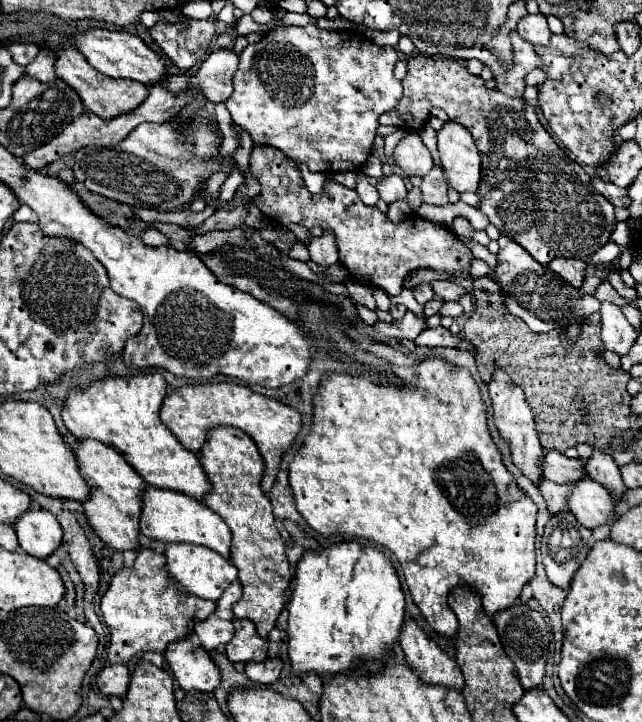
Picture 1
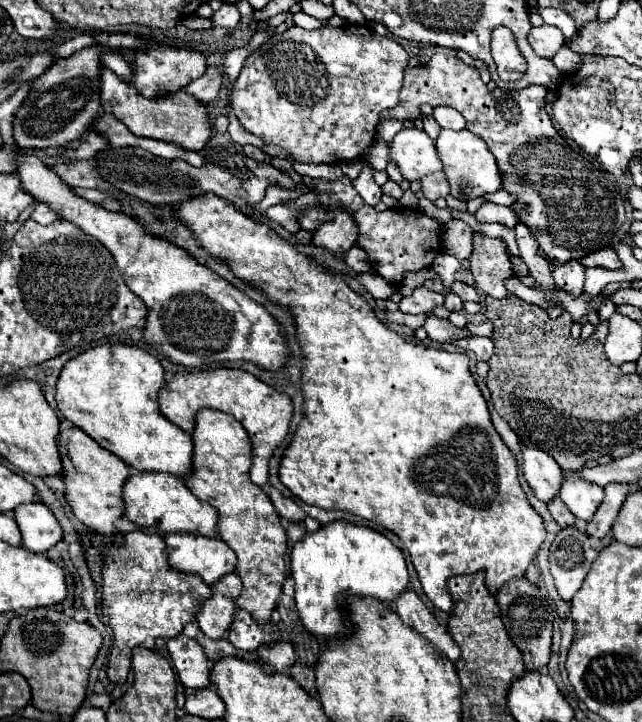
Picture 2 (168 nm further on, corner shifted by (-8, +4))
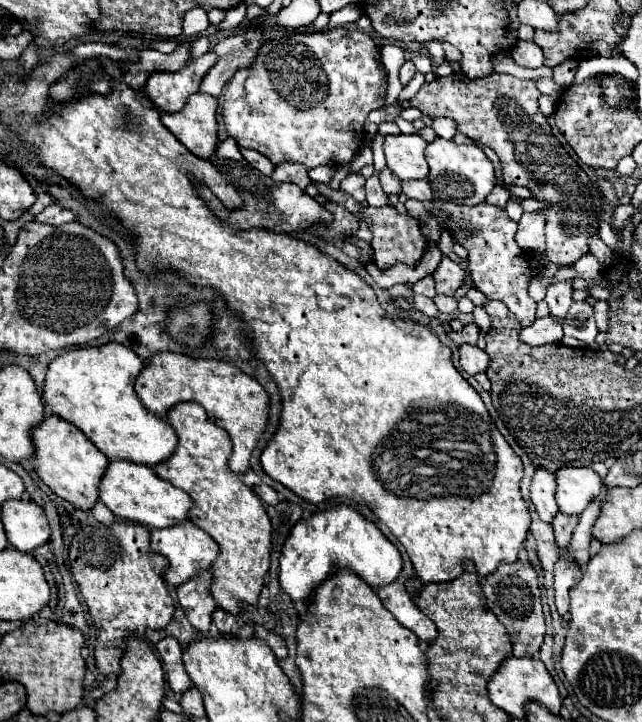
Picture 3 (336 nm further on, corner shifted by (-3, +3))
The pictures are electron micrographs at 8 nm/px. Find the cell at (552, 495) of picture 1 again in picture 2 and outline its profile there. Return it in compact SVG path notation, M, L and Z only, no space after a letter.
M555 496L551 502L547 502L547 506L549 506L549 512L551 512L553 520L555 520L561 528L565 528L565 526L573 526L575 516L571 514L571 510L563 504L563 500L561 500L559 496Z

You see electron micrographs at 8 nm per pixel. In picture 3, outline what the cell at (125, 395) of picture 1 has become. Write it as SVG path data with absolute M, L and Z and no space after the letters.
M106 343L102 347L86 347L86 349L74 349L58 355L50 365L44 381L44 403L52 409L52 413L60 415L62 419L78 425L84 435L110 459L128 459L132 463L142 463L148 467L154 467L168 459L178 443L178 437L172 427L162 417L156 417L148 413L134 393L134 381L138 373L144 369L142 359L134 355L128 347L122 347L120 343Z

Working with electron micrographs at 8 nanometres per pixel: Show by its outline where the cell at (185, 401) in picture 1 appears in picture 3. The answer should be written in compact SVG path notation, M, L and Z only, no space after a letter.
M158 351L158 355L154 355L154 359L150 359L150 363L146 363L140 371L134 389L146 409L158 417L166 417L168 409L182 401L200 403L208 417L218 427L226 429L232 437L234 449L228 459L230 471L242 475L250 469L250 453L268 421L268 395L256 379L248 377L238 367L226 361L192 359L182 353Z

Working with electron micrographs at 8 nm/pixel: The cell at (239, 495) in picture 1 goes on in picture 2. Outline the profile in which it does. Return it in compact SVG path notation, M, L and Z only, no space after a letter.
M199 410L197 422L195 422L195 432L193 432L193 444L195 444L195 454L193 454L193 476L185 478L187 488L203 502L209 502L219 510L219 538L225 540L237 554L237 574L243 580L243 592L235 600L239 608L247 610L255 622L261 626L271 622L271 614L277 608L277 600L283 590L283 580L285 580L285 552L287 552L287 534L281 526L281 518L275 512L275 506L271 504L269 496L263 492L263 488L255 486L249 478L249 470L253 464L253 446L249 436L245 434L245 428L241 426L239 420L233 416L219 412L219 410Z

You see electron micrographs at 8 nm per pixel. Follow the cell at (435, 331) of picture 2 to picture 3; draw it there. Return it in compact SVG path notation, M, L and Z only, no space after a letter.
M470 323L470 325L464 325L464 331L462 333L454 333L454 331L450 331L448 333L448 337L454 341L454 345L462 345L462 343L470 343L470 345L476 345L476 341L478 341L478 327L474 325L474 323Z

